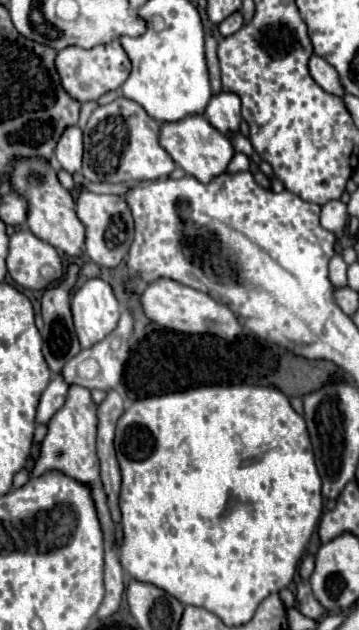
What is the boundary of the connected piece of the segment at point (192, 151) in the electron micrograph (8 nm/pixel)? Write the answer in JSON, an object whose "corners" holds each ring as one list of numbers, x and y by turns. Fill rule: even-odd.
{"corners":[[186,116,180,122,166,122,160,130,160,146,172,156,172,160,190,176,194,176,198,182,206,184,214,180,218,174,224,174,228,170,228,164,232,162,236,150,230,142,230,138,214,126,204,116]]}

